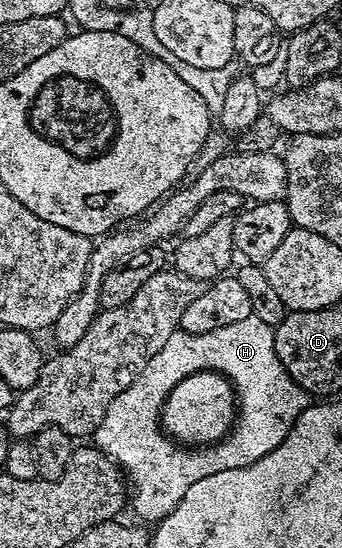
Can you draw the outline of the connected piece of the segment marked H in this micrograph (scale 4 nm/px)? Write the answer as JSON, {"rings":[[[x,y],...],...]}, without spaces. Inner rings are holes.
{"rings":[[[250,314],[244,317],[244,321],[236,321],[236,325],[224,325],[224,329],[212,329],[212,333],[193,335],[181,329],[174,331],[172,337],[168,337],[164,349],[160,349],[156,357],[146,362],[136,381],[132,381],[132,385],[128,385],[124,393],[120,393],[106,406],[104,417],[94,430],[92,443],[122,468],[127,480],[132,484],[132,507],[134,503],[135,513],[140,518],[147,519],[142,521],[154,525],[159,519],[172,513],[176,505],[180,505],[180,497],[184,497],[184,493],[188,493],[188,488],[196,485],[196,481],[203,477],[212,477],[212,473],[229,475],[236,469],[244,469],[260,461],[260,457],[272,453],[272,449],[276,449],[280,441],[288,437],[300,413],[304,413],[304,409],[309,407],[311,402],[311,396],[307,395],[304,389],[300,389],[300,385],[296,385],[292,377],[288,377],[288,369],[284,369],[280,357],[276,355],[274,328],[264,325],[260,317]],[[197,371],[219,371],[233,383],[236,396],[236,418],[230,434],[208,447],[179,445],[160,430],[162,402],[169,397],[170,390],[177,383]]]}

